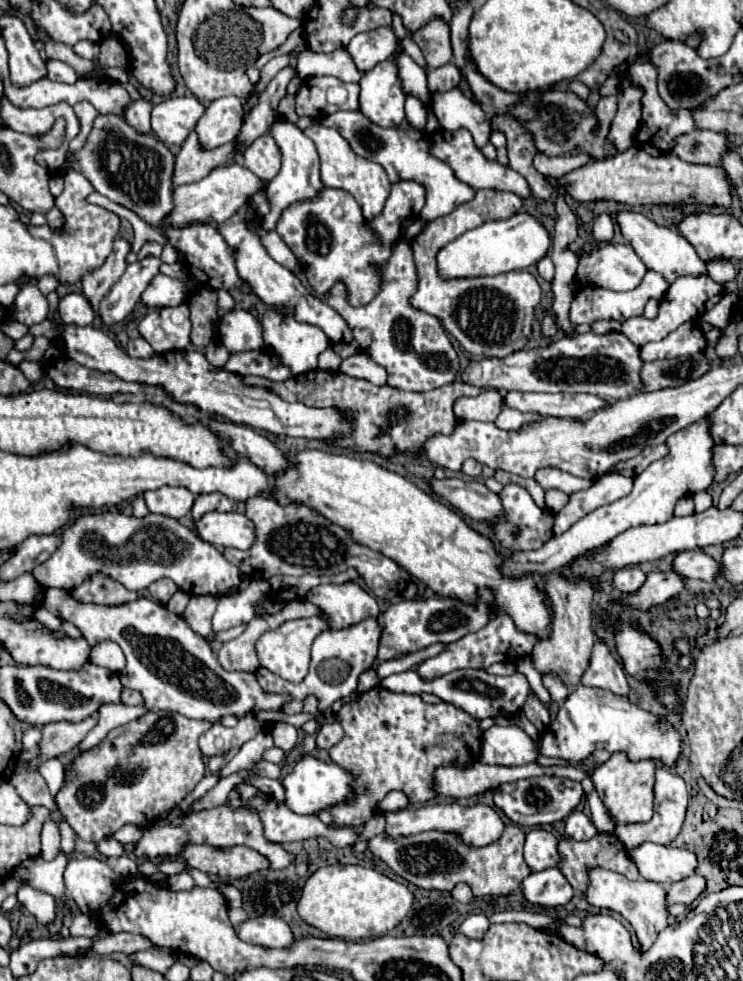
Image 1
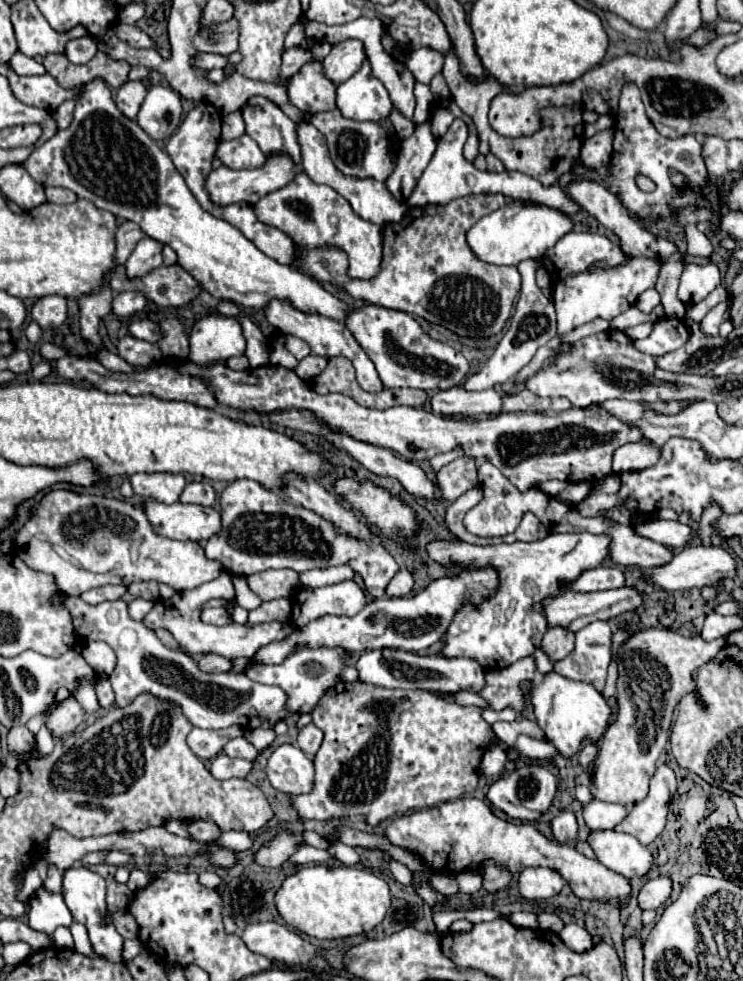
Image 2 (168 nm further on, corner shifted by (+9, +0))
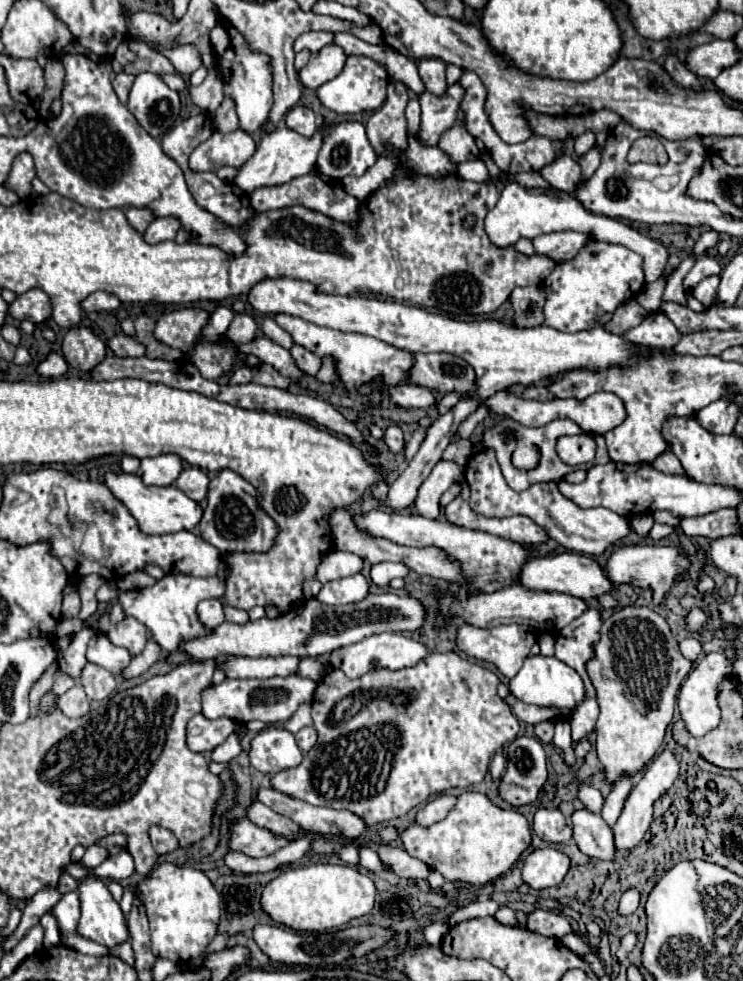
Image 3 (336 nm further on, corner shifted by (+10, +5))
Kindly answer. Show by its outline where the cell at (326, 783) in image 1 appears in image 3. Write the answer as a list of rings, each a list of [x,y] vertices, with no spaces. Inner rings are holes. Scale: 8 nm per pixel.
[[[269,728],[253,738],[249,760],[259,772],[277,774],[299,766],[303,754],[291,732],[283,728]]]

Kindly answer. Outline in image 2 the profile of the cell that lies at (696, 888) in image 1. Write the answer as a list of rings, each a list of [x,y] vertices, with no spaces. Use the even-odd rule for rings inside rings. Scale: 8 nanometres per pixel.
[[[658,877],[658,879],[652,879],[648,881],[640,891],[638,891],[638,907],[642,911],[646,909],[658,909],[658,905],[664,905],[666,899],[670,897],[672,893],[672,881],[666,879],[666,877]]]

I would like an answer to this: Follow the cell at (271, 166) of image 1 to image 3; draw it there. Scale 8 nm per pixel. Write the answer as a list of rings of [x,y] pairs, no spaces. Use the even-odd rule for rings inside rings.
[[[215,130],[209,140],[193,150],[189,166],[197,172],[213,172],[221,166],[239,168],[255,154],[255,148],[255,140],[243,130],[235,130],[229,134]]]

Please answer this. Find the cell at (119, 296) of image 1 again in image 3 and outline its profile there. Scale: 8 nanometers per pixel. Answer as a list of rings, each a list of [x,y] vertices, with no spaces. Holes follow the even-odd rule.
[[[155,218],[149,228],[143,232],[145,242],[149,244],[159,244],[165,240],[173,240],[179,230],[179,220],[177,218]]]

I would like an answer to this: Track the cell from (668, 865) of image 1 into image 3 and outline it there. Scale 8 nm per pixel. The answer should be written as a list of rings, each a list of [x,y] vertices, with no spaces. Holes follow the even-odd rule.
[[[583,808],[573,812],[571,824],[573,824],[573,838],[583,854],[603,862],[615,860],[617,848],[611,834],[611,826],[603,822],[601,814],[593,814]]]

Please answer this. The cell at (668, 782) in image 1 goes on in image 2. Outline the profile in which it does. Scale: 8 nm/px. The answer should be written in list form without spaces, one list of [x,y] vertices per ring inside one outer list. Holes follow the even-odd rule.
[[[660,765],[650,781],[648,795],[638,801],[624,817],[616,831],[636,837],[642,845],[650,845],[664,829],[668,805],[676,793],[676,775],[668,765]]]

